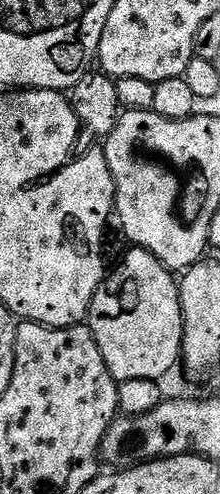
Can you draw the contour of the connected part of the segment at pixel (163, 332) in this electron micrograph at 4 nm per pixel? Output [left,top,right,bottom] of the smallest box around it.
[86,249,183,382]

